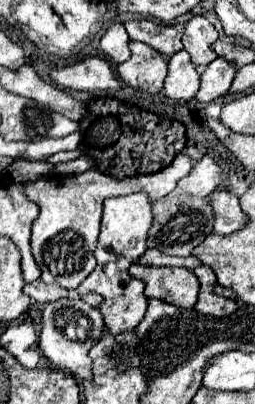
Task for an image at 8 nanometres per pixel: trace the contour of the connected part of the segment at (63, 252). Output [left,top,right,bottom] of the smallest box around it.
[25,153,193,289]

